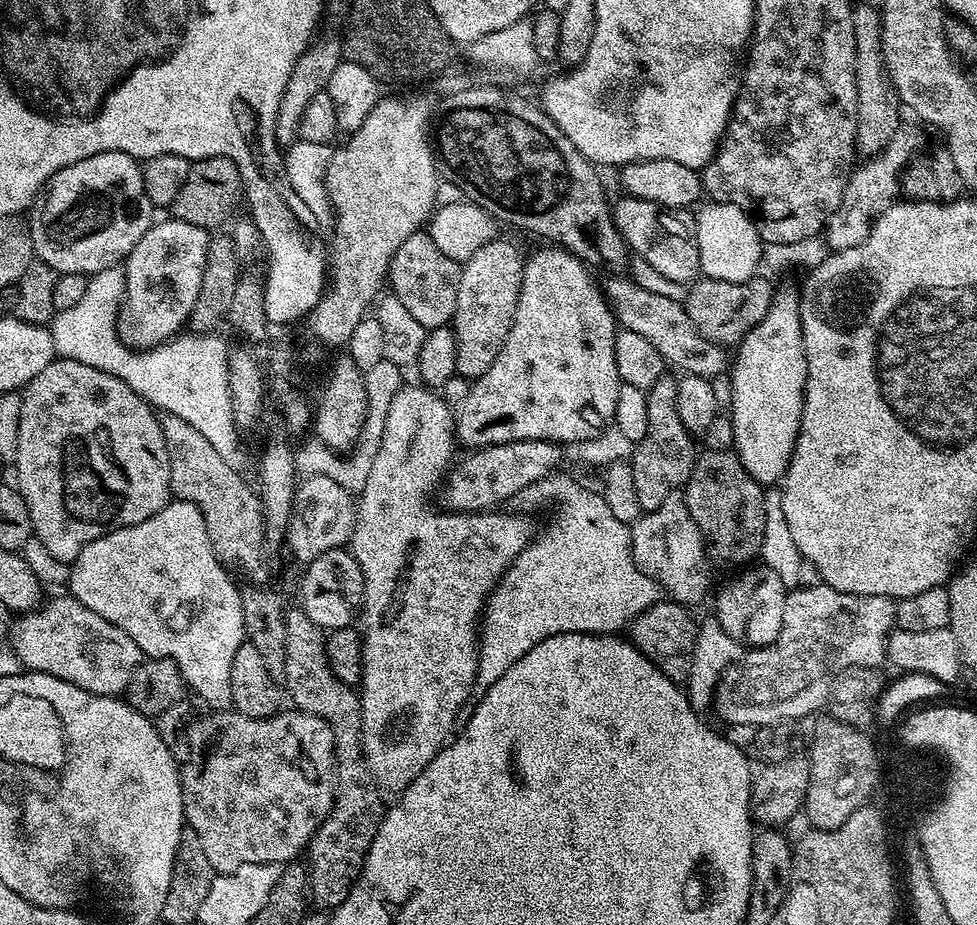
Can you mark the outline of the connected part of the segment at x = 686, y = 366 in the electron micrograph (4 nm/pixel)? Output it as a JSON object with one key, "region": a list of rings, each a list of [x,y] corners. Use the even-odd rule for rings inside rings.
{"region":[[[609,275],[608,281],[603,281],[602,291],[604,293],[605,300],[608,301],[613,316],[616,317],[616,323],[623,331],[633,332],[638,334],[642,338],[646,338],[646,342],[650,342],[650,346],[654,346],[654,350],[658,350],[658,354],[664,359],[665,365],[671,366],[672,364],[676,368],[681,368],[681,373],[689,376],[701,376],[703,380],[712,382],[720,376],[729,371],[730,368],[730,356],[723,347],[715,344],[714,342],[707,341],[706,338],[702,338],[698,329],[694,326],[694,323],[690,320],[689,314],[685,305],[679,300],[674,298],[665,298],[662,294],[654,294],[650,290],[642,290],[642,286],[638,286],[633,280],[623,276]]]}

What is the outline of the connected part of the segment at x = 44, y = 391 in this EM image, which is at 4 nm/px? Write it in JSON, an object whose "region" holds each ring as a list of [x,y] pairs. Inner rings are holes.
{"region":[[[57,358],[46,366],[46,370],[41,370],[29,384],[25,384],[20,397],[22,402],[22,418],[18,422],[18,450],[14,467],[16,467],[15,487],[19,488],[22,498],[26,498],[26,510],[30,510],[30,522],[35,539],[40,539],[40,544],[56,560],[65,560],[71,562],[78,558],[82,546],[102,538],[119,528],[134,526],[138,522],[146,522],[158,510],[162,510],[173,499],[172,483],[170,482],[170,458],[166,450],[166,438],[160,425],[160,416],[154,411],[152,405],[146,403],[122,378],[114,378],[114,374],[106,374],[106,370],[94,370],[94,366],[85,366],[82,362],[74,362]],[[130,444],[136,444],[136,450],[140,446],[140,452],[130,452]]]}

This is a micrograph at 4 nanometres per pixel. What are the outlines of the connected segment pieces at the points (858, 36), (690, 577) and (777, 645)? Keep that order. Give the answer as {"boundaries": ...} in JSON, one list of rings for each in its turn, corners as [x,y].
{"boundaries":[[[[856,4],[852,9],[854,18],[854,78],[858,82],[858,130],[856,151],[861,157],[878,155],[888,145],[890,138],[901,131],[902,105],[888,77],[882,54],[882,18],[879,7],[872,4]]],[[[680,492],[670,494],[670,498],[666,498],[666,502],[662,502],[662,506],[644,512],[637,520],[632,521],[630,531],[632,534],[632,557],[638,570],[642,570],[642,574],[654,578],[654,582],[658,582],[661,589],[677,604],[693,606],[692,604],[698,603],[707,594],[710,564],[704,554],[704,543],[700,537],[698,526],[694,526],[694,518],[690,518],[690,510]]],[[[823,582],[809,588],[797,586],[785,595],[782,606],[782,630],[773,644],[745,651],[740,663],[728,667],[716,686],[714,708],[732,724],[782,724],[797,722],[828,703],[832,677],[847,668],[874,668],[886,660],[888,633],[896,623],[896,604],[890,596],[859,596],[839,592]]]]}

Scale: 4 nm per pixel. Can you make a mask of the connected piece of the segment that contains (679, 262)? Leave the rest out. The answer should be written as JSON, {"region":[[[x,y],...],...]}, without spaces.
{"region":[[[627,194],[621,195],[620,201],[614,204],[614,223],[620,235],[624,237],[624,242],[635,255],[641,256],[646,262],[650,262],[650,266],[654,266],[654,270],[658,270],[658,274],[662,274],[671,280],[681,282],[692,282],[701,275],[699,264],[699,250],[695,239],[690,235],[690,228],[679,220],[675,211],[660,208],[654,202],[646,202],[639,200]]]}

